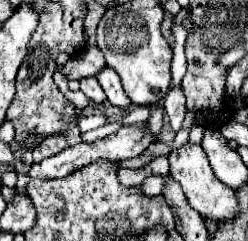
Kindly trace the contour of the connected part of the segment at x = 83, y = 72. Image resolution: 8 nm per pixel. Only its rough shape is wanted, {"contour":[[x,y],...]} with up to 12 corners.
{"contour":[[89,46],[63,66],[69,80],[97,76],[105,68],[103,52]]}

